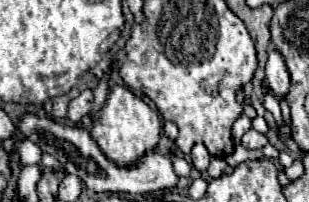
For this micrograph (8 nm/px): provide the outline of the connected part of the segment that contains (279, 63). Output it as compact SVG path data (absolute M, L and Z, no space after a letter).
M270 50L264 84L268 86L268 94L272 94L276 100L282 100L290 88L290 76L288 76L284 58L276 50Z

